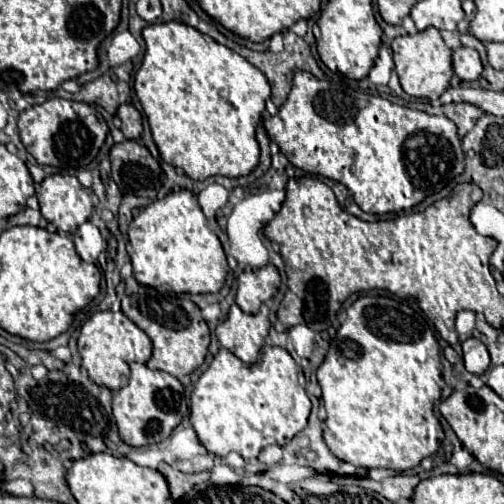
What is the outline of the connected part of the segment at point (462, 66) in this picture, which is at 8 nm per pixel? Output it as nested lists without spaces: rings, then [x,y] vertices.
[[[459,47],[453,51],[453,69],[455,75],[461,81],[473,81],[479,79],[483,65],[481,65],[481,57],[477,49],[469,49],[469,47]]]

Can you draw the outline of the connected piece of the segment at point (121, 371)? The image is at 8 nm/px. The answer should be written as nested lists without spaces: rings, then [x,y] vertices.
[[[97,311],[95,315],[91,315],[81,327],[77,347],[81,355],[81,365],[87,369],[89,377],[97,385],[103,385],[111,391],[127,385],[131,361],[147,363],[147,359],[151,357],[151,339],[129,317],[113,311]]]

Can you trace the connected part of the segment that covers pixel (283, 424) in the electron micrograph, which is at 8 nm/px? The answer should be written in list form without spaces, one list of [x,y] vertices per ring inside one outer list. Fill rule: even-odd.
[[[265,345],[261,349],[261,359],[253,365],[245,365],[239,357],[235,357],[227,349],[219,349],[207,371],[199,377],[199,381],[193,385],[193,395],[189,405],[189,419],[193,429],[199,435],[199,441],[209,453],[215,453],[219,457],[225,457],[227,453],[235,451],[243,459],[255,459],[257,453],[267,445],[285,445],[291,441],[299,431],[303,431],[309,423],[311,413],[311,401],[305,393],[305,389],[299,382],[306,382],[300,367],[293,361],[293,357],[283,347]]]

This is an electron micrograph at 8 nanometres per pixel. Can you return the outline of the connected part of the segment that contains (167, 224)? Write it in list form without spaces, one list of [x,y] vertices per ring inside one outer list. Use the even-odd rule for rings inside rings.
[[[187,189],[169,193],[167,197],[151,203],[149,207],[141,209],[141,213],[129,223],[129,231],[127,231],[129,243],[126,245],[126,251],[133,263],[135,279],[141,285],[163,289],[163,291],[217,293],[223,287],[227,271],[229,271],[223,245],[216,234],[219,230],[216,220],[209,220],[203,215],[197,203],[197,197]]]

